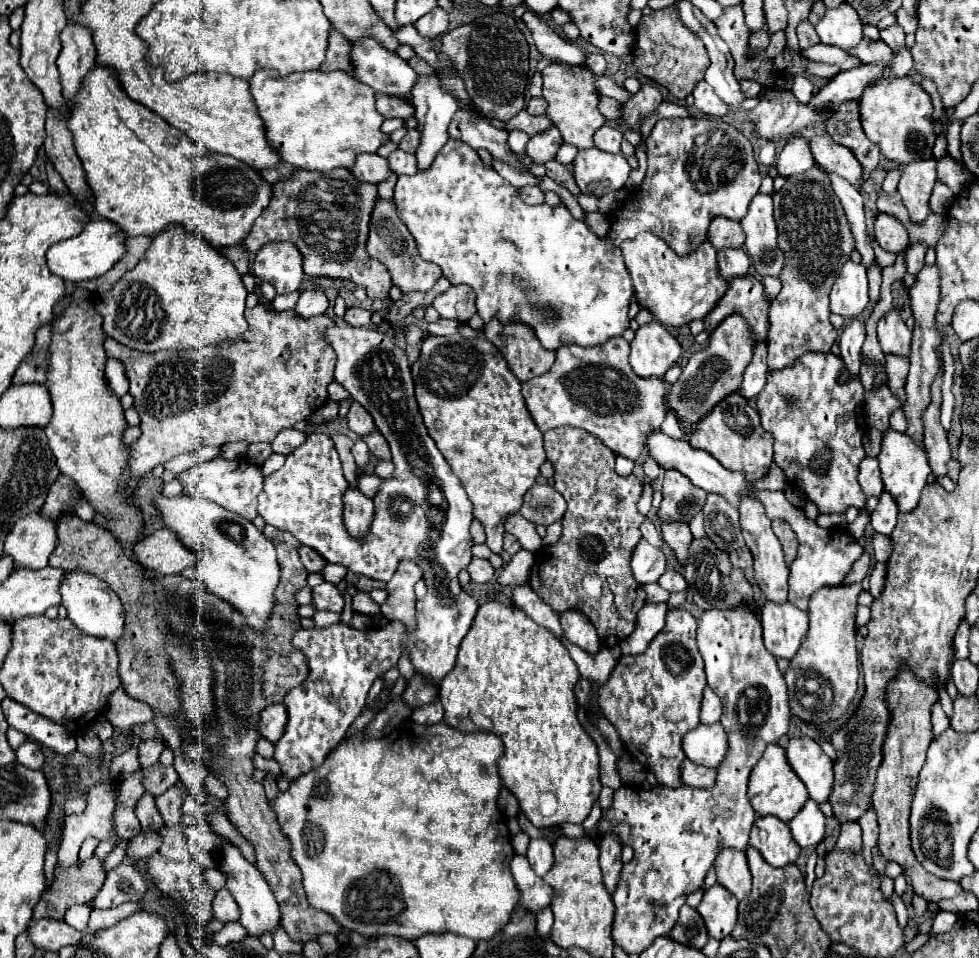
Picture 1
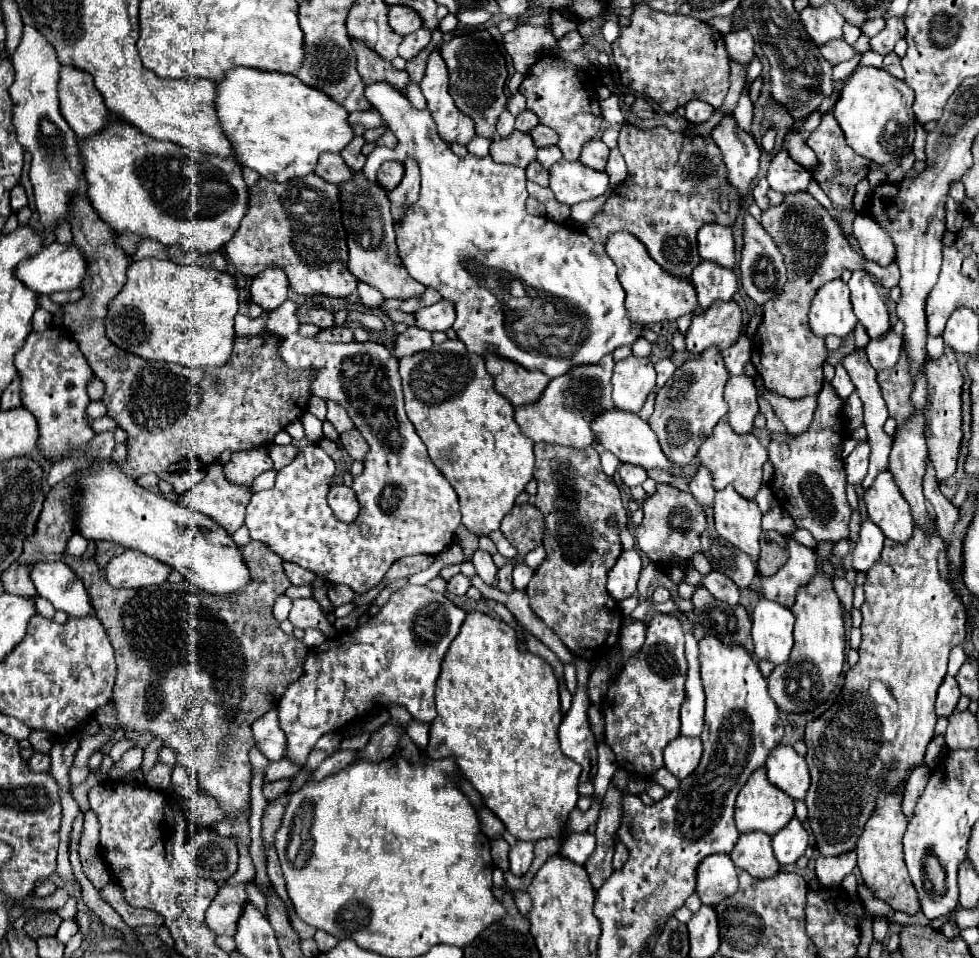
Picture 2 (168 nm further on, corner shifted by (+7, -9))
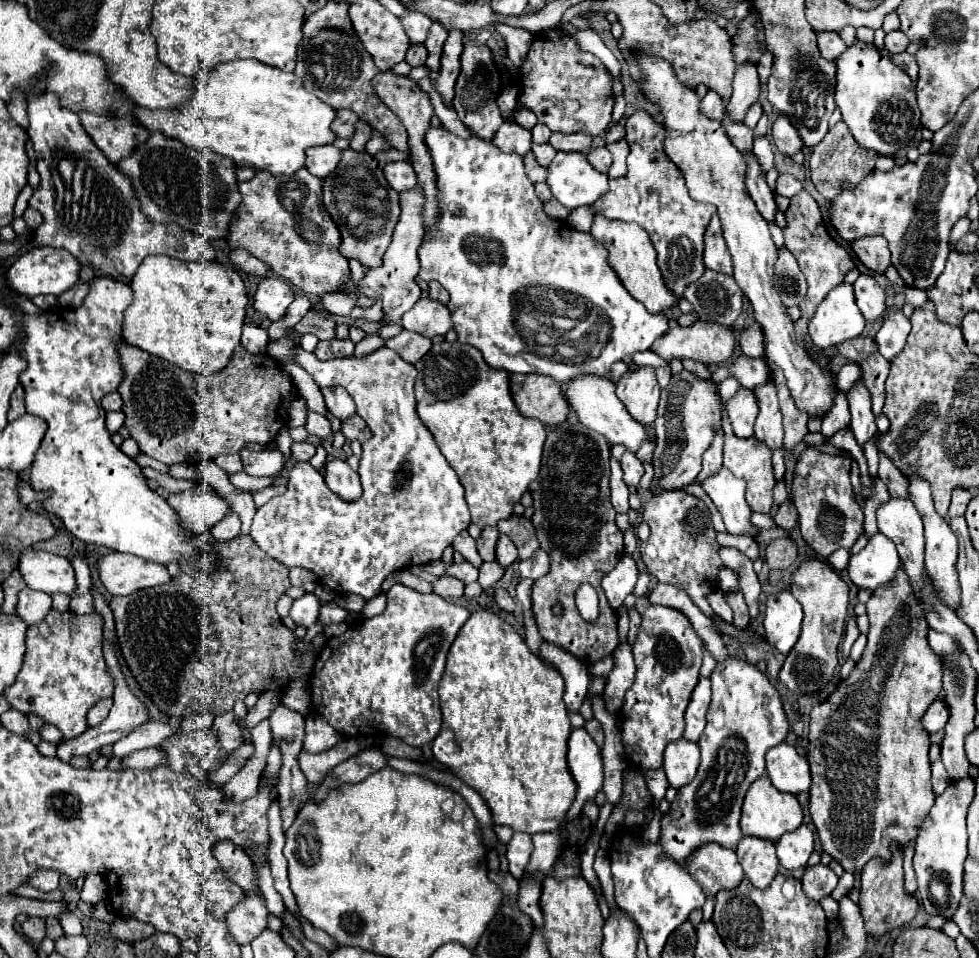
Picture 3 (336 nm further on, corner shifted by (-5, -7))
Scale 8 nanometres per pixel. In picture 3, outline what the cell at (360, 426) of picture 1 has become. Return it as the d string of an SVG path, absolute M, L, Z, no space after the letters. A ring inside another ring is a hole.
M339 387L339 389L321 389L323 397L325 397L325 405L327 409L341 421L347 421L349 417L355 415L355 403L351 401L351 395Z

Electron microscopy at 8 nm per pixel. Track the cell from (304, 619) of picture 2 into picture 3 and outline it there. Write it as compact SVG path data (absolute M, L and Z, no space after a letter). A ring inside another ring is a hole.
M305 593L301 599L293 603L289 615L297 625L311 627L317 621L319 611L321 611L321 601L313 593Z

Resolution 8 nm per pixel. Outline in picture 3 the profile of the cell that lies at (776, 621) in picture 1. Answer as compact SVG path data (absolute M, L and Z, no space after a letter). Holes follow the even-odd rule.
M791 591L773 593L767 597L765 611L765 639L771 643L781 655L787 655L801 635L803 609L799 601L791 595Z

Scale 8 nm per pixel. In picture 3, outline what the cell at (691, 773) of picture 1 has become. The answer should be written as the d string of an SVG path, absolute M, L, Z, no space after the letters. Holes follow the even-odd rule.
M655 769L655 771L643 771L645 775L645 781L649 785L649 791L653 795L653 799L659 803L663 797L665 797L665 791L669 787L669 781L665 777L665 771L663 769Z

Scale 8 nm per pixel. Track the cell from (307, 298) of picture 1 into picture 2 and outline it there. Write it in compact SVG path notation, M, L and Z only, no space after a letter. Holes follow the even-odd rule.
M285 301L283 305L279 305L275 311L269 313L265 331L275 337L285 337L289 333L297 333L299 321L295 317L295 309L297 309L297 305L293 301Z

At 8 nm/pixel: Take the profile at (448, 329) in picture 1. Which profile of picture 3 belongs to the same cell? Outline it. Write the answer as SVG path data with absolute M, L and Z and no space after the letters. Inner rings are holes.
M401 331L399 335L391 337L385 341L387 347L391 347L393 351L397 351L405 361L409 363L417 363L433 345L433 341L429 337L421 337L419 333L411 333L411 331Z

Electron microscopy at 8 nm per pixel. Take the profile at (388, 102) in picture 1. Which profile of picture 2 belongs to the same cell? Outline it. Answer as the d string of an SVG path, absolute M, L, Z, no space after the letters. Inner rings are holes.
M375 109L349 113L347 121L351 121L351 129L355 131L355 135L363 135L367 129L373 129L373 127L381 127L383 125L383 119L381 119L379 111L375 111Z

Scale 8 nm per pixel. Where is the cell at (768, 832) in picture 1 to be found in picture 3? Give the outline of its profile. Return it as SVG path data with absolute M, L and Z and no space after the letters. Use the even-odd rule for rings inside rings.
M743 837L737 847L737 857L747 879L759 889L765 889L779 873L779 861L773 841L759 837Z

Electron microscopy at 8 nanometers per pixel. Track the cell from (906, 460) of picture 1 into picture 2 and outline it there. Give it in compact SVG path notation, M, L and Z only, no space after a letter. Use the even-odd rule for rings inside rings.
M889 471L877 475L863 499L869 519L883 531L883 535L895 543L907 543L907 539L913 535L915 524L909 505L899 493L899 487Z

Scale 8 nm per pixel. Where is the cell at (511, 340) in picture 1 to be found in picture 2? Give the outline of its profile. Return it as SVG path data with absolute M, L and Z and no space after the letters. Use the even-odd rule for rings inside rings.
M487 355L485 361L487 361L487 371L495 381L495 391L503 395L513 407L537 403L547 383L551 381L547 375L539 371L527 371L495 355Z

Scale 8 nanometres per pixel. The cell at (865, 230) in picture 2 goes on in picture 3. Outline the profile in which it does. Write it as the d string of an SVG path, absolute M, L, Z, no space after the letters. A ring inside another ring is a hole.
M867 235L853 241L853 251L859 261L869 267L871 271L883 273L891 265L891 251L889 243L881 235Z

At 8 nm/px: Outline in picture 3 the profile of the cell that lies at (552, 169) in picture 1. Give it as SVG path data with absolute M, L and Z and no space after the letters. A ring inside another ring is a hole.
M527 153L525 155L525 165L527 165L527 175L531 177L533 183L539 183L539 181L547 181L547 167L541 167L535 153Z

